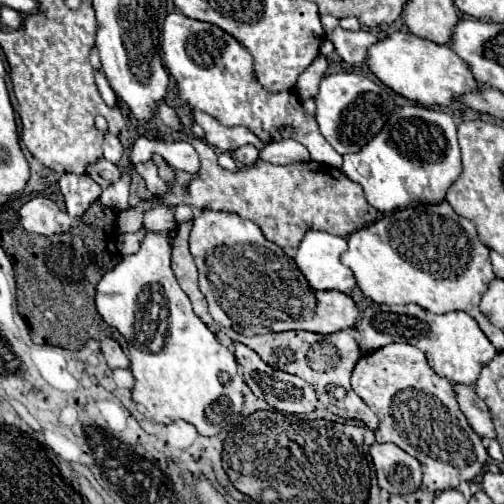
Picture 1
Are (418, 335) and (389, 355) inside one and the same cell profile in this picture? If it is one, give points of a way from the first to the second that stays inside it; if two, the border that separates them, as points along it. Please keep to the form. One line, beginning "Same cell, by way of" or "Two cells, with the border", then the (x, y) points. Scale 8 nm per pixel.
Two cells, with the border (363, 355), (391, 343), (411, 344), (424, 352), (427, 356), (429, 367), (438, 376), (452, 383)

